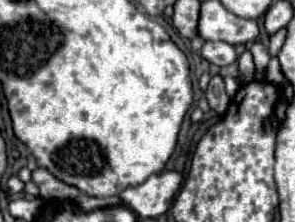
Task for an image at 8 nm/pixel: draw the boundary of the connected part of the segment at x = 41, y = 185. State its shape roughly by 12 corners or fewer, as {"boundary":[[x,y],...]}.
{"boundary":[[32,171],[44,199],[76,199],[80,191],[50,171]]}

